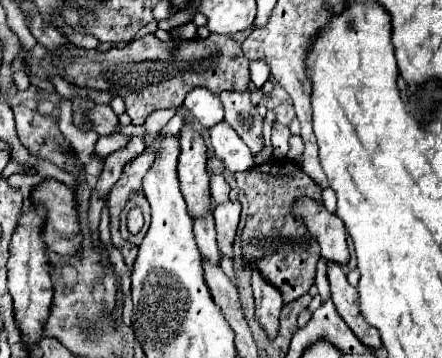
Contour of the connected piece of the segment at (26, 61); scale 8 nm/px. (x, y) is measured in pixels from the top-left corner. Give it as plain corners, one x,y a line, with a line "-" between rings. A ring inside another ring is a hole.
253,26
241,30
241,32
233,32
233,34
209,34
207,38
195,38
195,40
181,40
175,44
171,42
161,42
159,38
155,38
155,34
147,34
141,36
129,44
125,44
123,48
109,48
107,52
101,50
87,50
87,48
79,48
74,44
67,42
60,49
49,52
45,46
37,43
33,50
25,52
23,58
23,70
27,76
37,74
43,80
49,80
53,76
63,76
67,82
73,82
77,86
89,86
95,90
107,90
111,94
117,94
123,98
123,102
127,102
127,114
131,116
133,124
143,124
147,114
159,108
177,108
183,102
183,94
195,86
203,86
213,94
221,94
223,90
235,90
235,92
249,92
249,60
245,58
245,54
241,52
241,44
247,38
247,34
251,34

